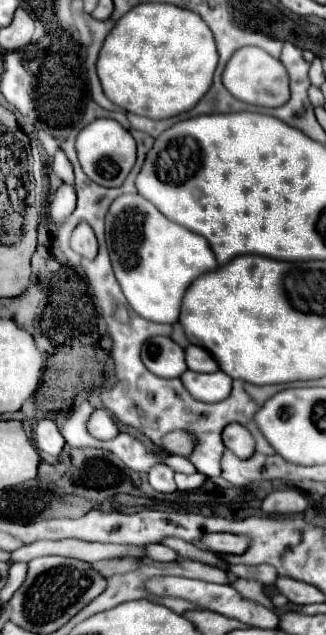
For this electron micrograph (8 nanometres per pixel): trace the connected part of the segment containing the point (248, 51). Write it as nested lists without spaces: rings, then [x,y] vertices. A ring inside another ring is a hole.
[[[241,47],[229,59],[223,71],[223,85],[227,91],[237,97],[239,101],[261,105],[261,107],[281,107],[289,101],[289,77],[287,69],[281,65],[279,59],[271,57],[259,47]]]

